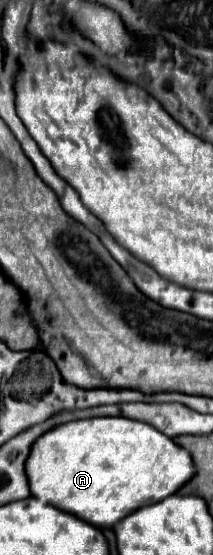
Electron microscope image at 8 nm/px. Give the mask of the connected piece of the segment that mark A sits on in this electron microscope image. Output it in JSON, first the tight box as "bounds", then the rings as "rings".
{"bounds":[26,416,196,528],"rings":[[[124,416],[88,418],[62,424],[56,430],[52,428],[40,440],[36,440],[26,460],[26,474],[30,480],[32,496],[38,500],[70,512],[98,528],[114,528],[128,514],[176,494],[188,480],[192,480],[192,472],[196,472],[196,468],[192,468],[190,458],[192,456],[188,456],[184,448],[180,448],[168,436],[160,434],[150,424]]]}

